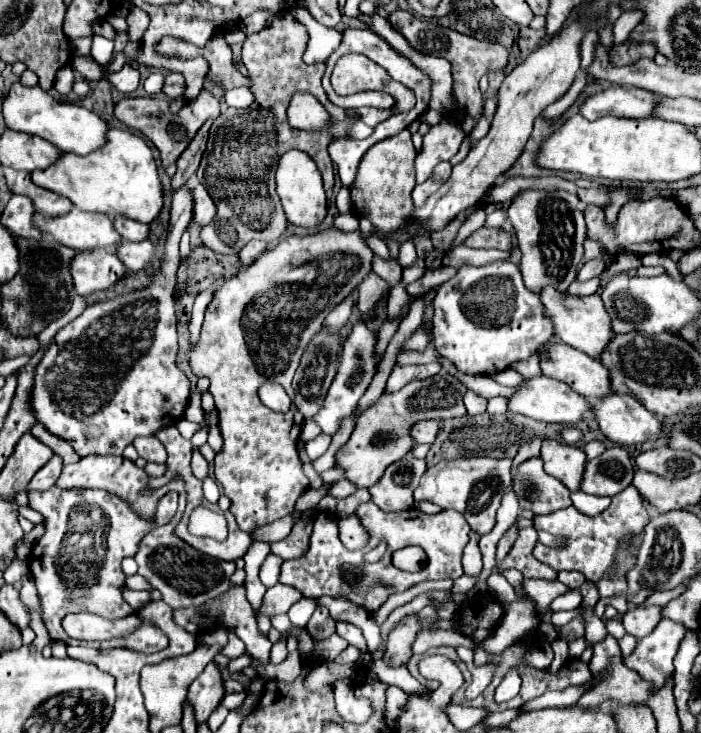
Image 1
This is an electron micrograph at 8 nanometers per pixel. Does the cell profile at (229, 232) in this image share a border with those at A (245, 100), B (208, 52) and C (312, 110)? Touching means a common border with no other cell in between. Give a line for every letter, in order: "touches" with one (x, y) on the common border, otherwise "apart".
A: touches (250, 105)
B: touches (250, 80)
C: touches (319, 101)

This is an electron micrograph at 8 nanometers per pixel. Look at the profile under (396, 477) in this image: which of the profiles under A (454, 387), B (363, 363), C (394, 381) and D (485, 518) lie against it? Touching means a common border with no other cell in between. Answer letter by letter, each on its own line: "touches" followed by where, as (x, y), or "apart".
A: touches (387, 467)
B: apart
C: apart
D: touches (417, 486)

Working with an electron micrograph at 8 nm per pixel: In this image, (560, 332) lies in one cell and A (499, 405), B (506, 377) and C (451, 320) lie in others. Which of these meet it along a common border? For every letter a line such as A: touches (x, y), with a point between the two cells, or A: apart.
A: apart
B: apart
C: touches (546, 313)

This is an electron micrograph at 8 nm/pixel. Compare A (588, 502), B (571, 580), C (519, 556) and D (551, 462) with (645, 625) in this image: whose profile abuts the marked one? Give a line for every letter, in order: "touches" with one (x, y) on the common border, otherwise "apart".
A: apart
B: apart
C: apart
D: apart

